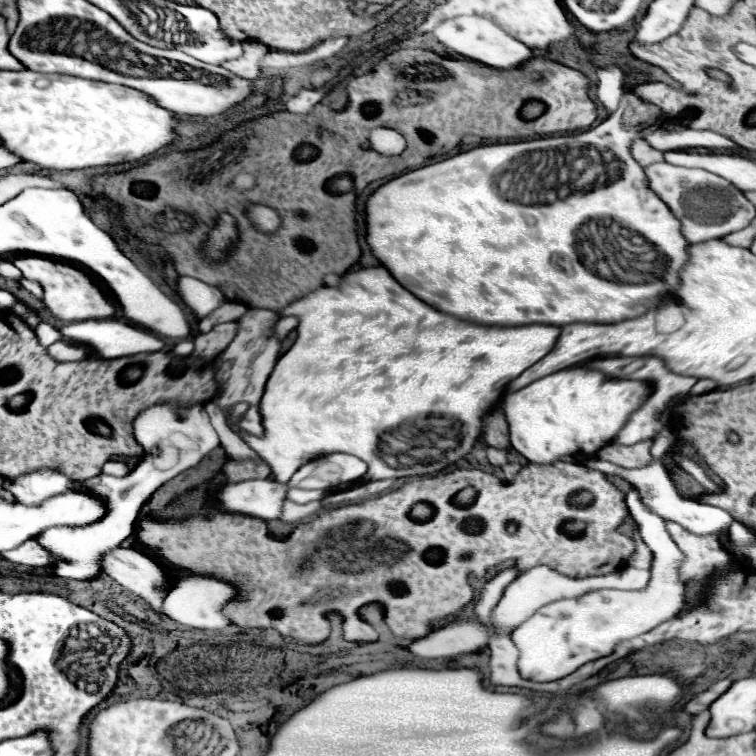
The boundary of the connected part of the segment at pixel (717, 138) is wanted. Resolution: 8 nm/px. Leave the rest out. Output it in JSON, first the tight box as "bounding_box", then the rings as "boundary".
{"bounding_box":[644,129,738,151],"boundary":[[[684,129],[684,131],[654,131],[650,135],[644,135],[644,139],[658,147],[660,151],[680,151],[690,147],[704,147],[704,149],[730,149],[738,147],[724,135],[716,135],[712,131],[696,131],[696,129]]]}

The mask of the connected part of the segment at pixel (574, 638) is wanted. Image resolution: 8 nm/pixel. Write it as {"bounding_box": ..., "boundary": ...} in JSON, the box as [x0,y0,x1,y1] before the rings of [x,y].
{"bounding_box":[514,507,692,683],"boundary":[[[644,507],[642,513],[638,515],[638,527],[640,527],[640,537],[642,541],[650,547],[654,559],[652,559],[652,579],[648,583],[646,589],[642,591],[592,591],[586,593],[578,599],[566,599],[566,601],[558,601],[552,603],[544,609],[540,609],[540,613],[536,613],[532,619],[528,619],[526,623],[522,623],[516,631],[514,631],[514,643],[520,649],[520,675],[524,679],[530,681],[540,681],[540,683],[548,683],[548,681],[558,681],[568,677],[570,673],[578,671],[582,665],[596,661],[600,657],[610,655],[618,643],[622,643],[624,639],[632,639],[638,637],[654,627],[658,627],[664,621],[670,621],[674,617],[678,617],[678,613],[686,613],[686,609],[690,609],[692,605],[692,583],[680,577],[680,567],[684,563],[684,553],[678,549],[678,545],[672,541],[670,533],[666,531],[666,519],[660,517],[658,513],[654,513],[652,509]]]}

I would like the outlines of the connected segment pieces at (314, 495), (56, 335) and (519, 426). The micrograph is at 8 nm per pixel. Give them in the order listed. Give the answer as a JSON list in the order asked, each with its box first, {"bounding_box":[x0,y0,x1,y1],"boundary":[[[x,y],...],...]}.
[{"bounding_box":[288,489,322,503],"boundary":[[[288,489],[288,499],[296,503],[310,503],[322,499],[322,491],[304,491],[304,489]]]},{"bounding_box":[36,321,62,347],"boundary":[[[42,321],[38,327],[36,327],[36,335],[38,335],[38,341],[40,341],[40,345],[44,345],[44,347],[48,347],[48,345],[52,345],[54,341],[62,339],[60,331],[58,331],[58,329],[54,329],[52,325],[44,323],[44,321]]]},{"bounding_box":[504,367,652,465],"boundary":[[[570,367],[558,373],[546,375],[518,391],[504,395],[504,415],[510,429],[512,447],[530,463],[550,465],[554,461],[584,461],[594,457],[598,449],[612,443],[618,431],[628,421],[630,413],[636,411],[652,393],[652,385],[646,381],[612,379],[602,371],[588,367]]]}]

